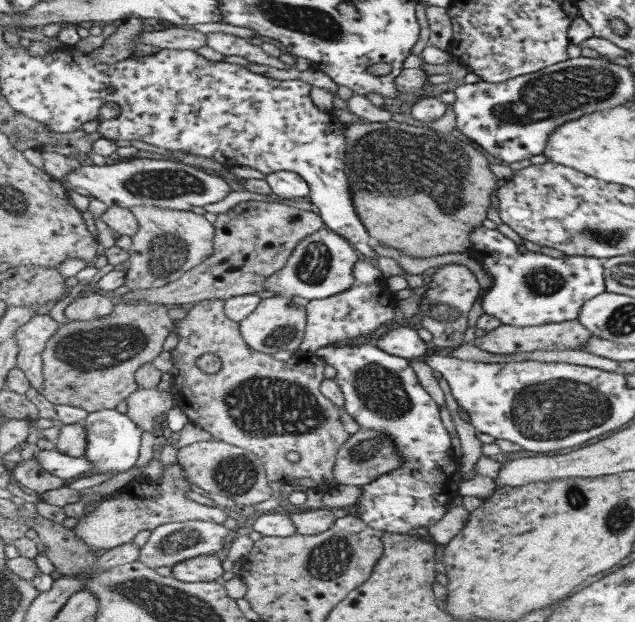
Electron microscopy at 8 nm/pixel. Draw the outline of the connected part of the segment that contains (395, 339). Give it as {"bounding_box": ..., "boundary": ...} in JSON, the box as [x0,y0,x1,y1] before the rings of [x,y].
{"bounding_box":[376,325,431,360],"boundary":[[[407,325],[393,328],[393,331],[386,333],[385,338],[377,339],[376,345],[391,355],[407,359],[425,360],[431,353],[427,349],[427,343],[419,337],[419,333]]]}

